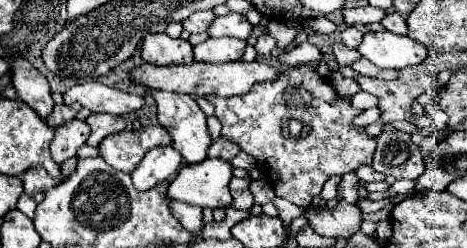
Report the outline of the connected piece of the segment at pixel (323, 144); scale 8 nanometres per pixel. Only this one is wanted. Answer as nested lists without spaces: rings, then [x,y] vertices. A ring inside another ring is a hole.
[[[300,65],[286,69],[280,73],[276,81],[264,81],[256,83],[248,93],[238,97],[206,97],[214,105],[214,115],[222,123],[222,137],[228,137],[230,141],[236,141],[242,151],[256,157],[260,163],[258,169],[268,173],[270,181],[274,183],[274,191],[278,197],[288,199],[290,203],[298,207],[306,207],[312,203],[316,195],[320,195],[324,183],[332,175],[344,175],[348,171],[354,171],[360,165],[370,165],[374,155],[374,139],[366,137],[364,129],[354,129],[352,119],[360,115],[358,109],[350,105],[350,99],[340,99],[328,81],[322,81],[318,73],[310,65]],[[286,119],[302,119],[304,125],[312,127],[312,133],[306,139],[284,139],[284,123]]]

